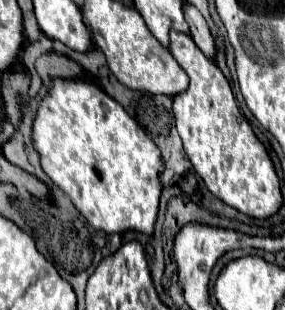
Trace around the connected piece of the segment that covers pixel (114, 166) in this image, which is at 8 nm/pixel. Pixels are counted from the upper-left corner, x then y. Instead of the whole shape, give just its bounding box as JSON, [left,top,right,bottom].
[33,79,161,235]

